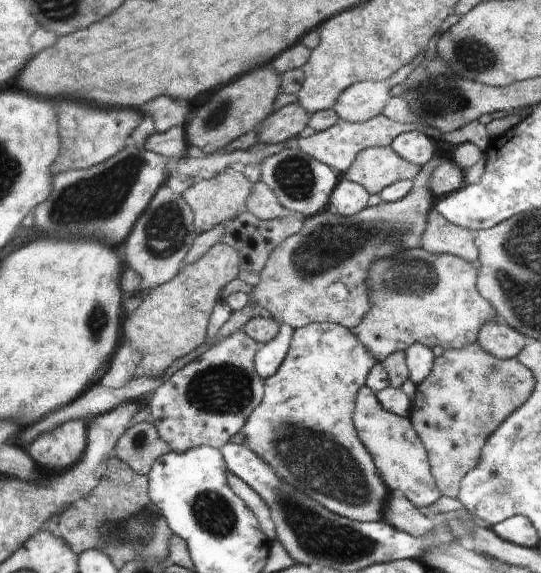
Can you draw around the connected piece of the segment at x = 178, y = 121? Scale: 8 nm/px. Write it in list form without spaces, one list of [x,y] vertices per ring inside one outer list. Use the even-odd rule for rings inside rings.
[[[158,97],[158,101],[150,101],[150,105],[142,105],[142,113],[152,115],[158,132],[168,131],[171,127],[182,125],[188,119],[188,109],[182,99]]]

